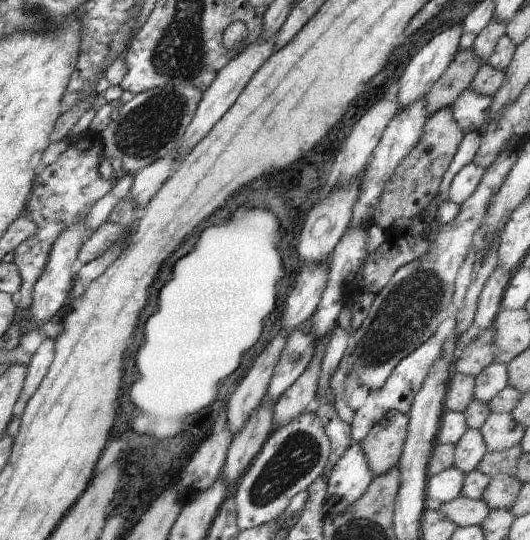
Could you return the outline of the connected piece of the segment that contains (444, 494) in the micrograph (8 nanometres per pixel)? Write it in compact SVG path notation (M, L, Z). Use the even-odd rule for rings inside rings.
M450 467L426 480L426 496L430 500L436 500L438 504L448 504L451 500L462 494L465 472Z

